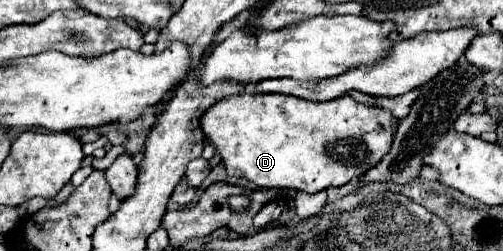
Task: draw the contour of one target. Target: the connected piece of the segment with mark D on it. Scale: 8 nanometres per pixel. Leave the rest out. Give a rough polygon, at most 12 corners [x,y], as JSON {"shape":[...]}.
{"shape":[[238,93],[200,117],[228,175],[316,193],[374,167],[394,117]]}

